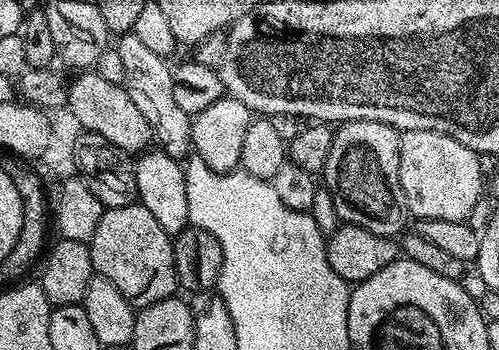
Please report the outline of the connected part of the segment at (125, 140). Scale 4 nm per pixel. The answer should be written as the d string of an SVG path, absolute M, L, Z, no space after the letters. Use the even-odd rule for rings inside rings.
M82 70L68 84L68 109L78 119L78 128L108 138L112 146L131 154L141 154L151 147L152 133L148 118L140 114L136 102L128 98L125 87L102 78L94 70Z

